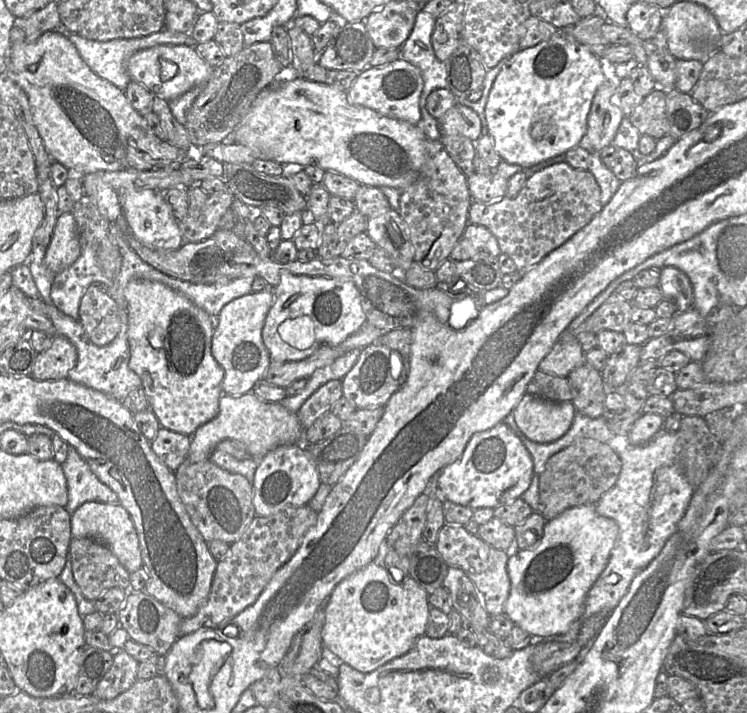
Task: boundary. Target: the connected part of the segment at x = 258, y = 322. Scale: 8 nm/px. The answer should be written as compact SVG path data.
M271 291L250 292L227 303L215 318L211 352L225 372L221 386L223 394L252 392L272 362L262 340L262 330L273 301Z

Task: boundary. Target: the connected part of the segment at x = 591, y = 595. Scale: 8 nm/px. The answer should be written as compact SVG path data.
M512 412L503 422L522 441L533 459L534 475L532 482L521 498L534 512L539 512L539 475L544 471L547 461L575 441L590 438L606 443L618 454L621 460L621 471L615 485L594 505L600 516L613 519L617 523L618 538L605 569L587 594L582 616L572 624L566 634L554 637L559 640L576 641L584 620L595 613L611 613L616 608L627 593L632 580L659 555L667 540L676 531L679 521L689 506L695 489L676 464L677 434L662 429L647 443L634 445L630 442L628 434L618 434L612 431L607 419L603 416L590 418L576 412L572 425L564 436L551 443L536 443L529 440L520 431Z

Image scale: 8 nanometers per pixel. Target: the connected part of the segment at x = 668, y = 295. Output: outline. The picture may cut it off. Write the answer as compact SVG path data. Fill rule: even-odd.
M666 266L660 271L659 287L664 299L671 299L676 304L678 313L693 307L693 287L688 276L674 266Z

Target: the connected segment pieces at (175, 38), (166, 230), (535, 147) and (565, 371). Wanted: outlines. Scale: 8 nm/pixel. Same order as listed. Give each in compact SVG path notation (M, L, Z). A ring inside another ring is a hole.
M165 28L159 32L143 37L118 38L109 41L91 40L73 33L68 33L67 37L76 47L80 56L92 71L94 71L100 77L110 81L123 91L126 89L128 83L132 80L128 73L127 63L135 52L162 44L186 44L190 46L195 46L196 44L189 33L172 32Z
M127 188L119 191L118 196L130 232L141 244L157 251L173 251L184 243L179 222L165 202L163 191Z
M563 31L535 46L518 50L508 57L497 74L485 105L487 134L493 140L495 151L508 163L531 167L583 145L592 100L609 76L611 72L603 60ZM540 120L547 121L550 130L541 139L533 139L530 130Z
M567 329L540 362L538 370L554 376L568 377L573 370L585 362L585 352L577 336Z

